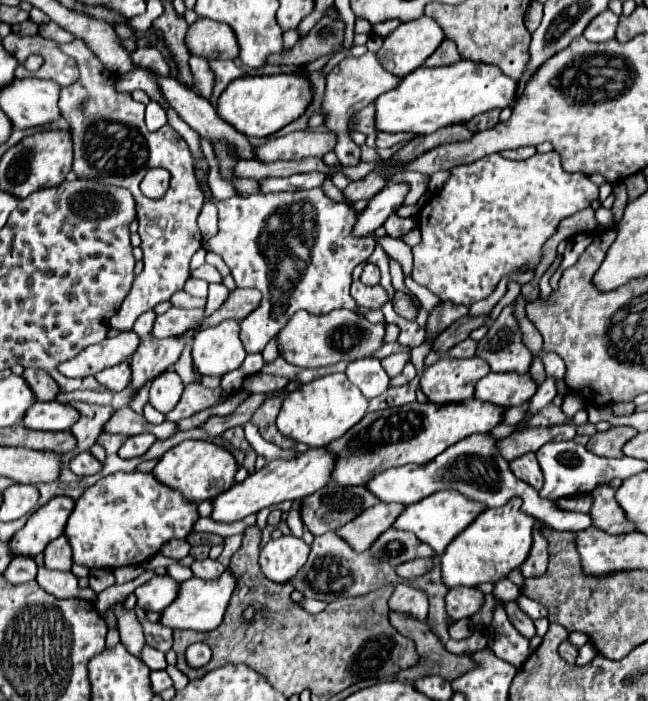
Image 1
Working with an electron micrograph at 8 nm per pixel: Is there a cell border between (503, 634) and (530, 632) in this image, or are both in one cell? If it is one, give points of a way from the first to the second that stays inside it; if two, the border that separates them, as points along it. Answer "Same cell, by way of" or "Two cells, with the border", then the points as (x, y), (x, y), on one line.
Two cells, with the border (505, 604), (504, 608), (512, 626), (524, 638), (529, 639)

